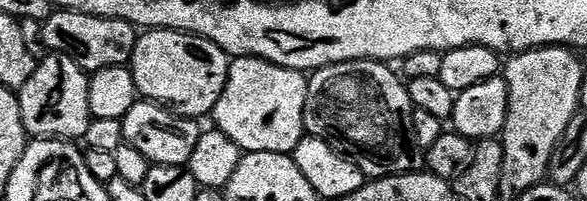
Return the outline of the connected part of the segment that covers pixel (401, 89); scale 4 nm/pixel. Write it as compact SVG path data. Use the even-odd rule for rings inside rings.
M345 61L325 65L309 78L308 99L304 103L304 127L306 133L316 139L324 139L340 155L344 155L367 179L399 177L405 173L416 173L423 168L423 150L416 147L412 131L414 105L406 90L403 78L394 73L389 64L380 61Z

